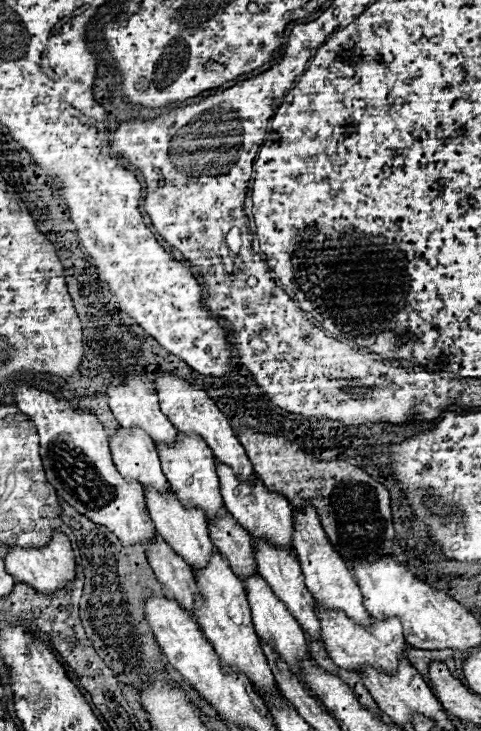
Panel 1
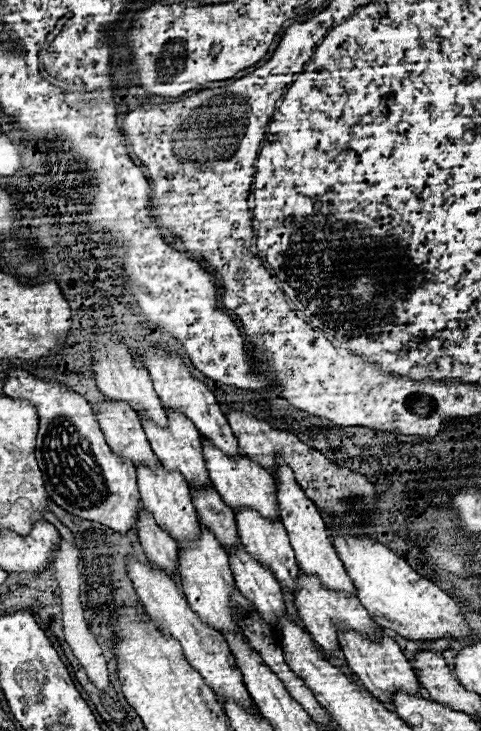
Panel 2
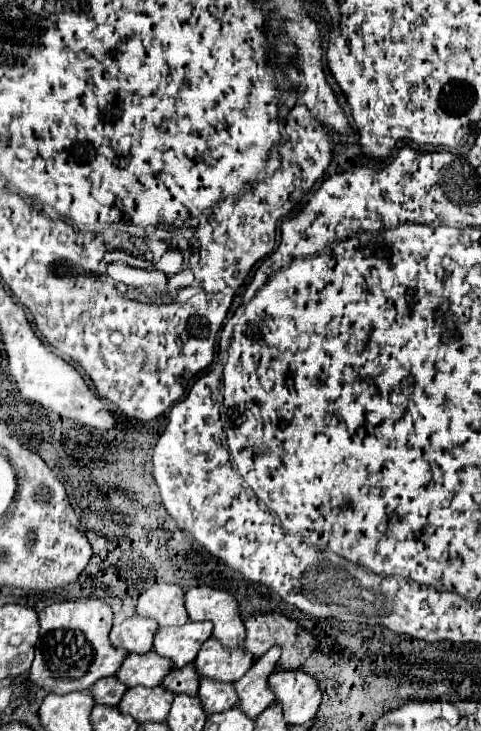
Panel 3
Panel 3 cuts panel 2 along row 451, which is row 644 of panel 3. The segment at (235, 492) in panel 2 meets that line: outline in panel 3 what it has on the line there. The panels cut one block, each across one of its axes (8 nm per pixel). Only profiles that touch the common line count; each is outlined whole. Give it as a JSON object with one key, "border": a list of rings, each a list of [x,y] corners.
{"border":[[[208,638],[196,660],[196,672],[200,678],[218,682],[236,682],[254,664],[254,656],[242,652],[242,648],[224,648],[218,640]]]}

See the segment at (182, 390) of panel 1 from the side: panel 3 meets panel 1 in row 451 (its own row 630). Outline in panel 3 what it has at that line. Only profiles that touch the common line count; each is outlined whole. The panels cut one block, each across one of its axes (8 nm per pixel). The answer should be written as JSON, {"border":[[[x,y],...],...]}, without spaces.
{"border":[[[196,586],[186,592],[186,610],[192,622],[210,620],[214,624],[212,638],[226,648],[236,648],[244,640],[244,622],[240,618],[238,602],[216,588]]]}

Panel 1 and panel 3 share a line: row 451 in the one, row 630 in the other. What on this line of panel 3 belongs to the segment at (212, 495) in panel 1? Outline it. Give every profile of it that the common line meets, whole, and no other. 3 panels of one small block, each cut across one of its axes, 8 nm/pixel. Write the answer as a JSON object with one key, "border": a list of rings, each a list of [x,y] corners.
{"border":[[[186,622],[184,626],[158,628],[154,636],[154,652],[172,660],[174,668],[182,668],[196,658],[200,646],[210,638],[210,634],[210,622]]]}

